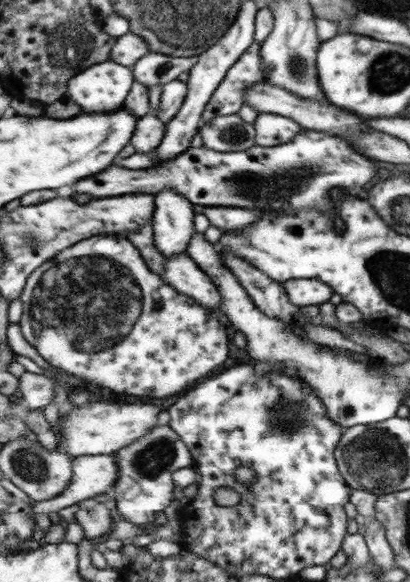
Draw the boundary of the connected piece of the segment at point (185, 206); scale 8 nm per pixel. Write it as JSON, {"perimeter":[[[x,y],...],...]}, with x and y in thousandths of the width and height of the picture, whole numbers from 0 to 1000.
{"perimeter":[[[432,326],[383,335],[383,423],[402,440],[432,440],[466,423],[480,399],[476,351]]]}

